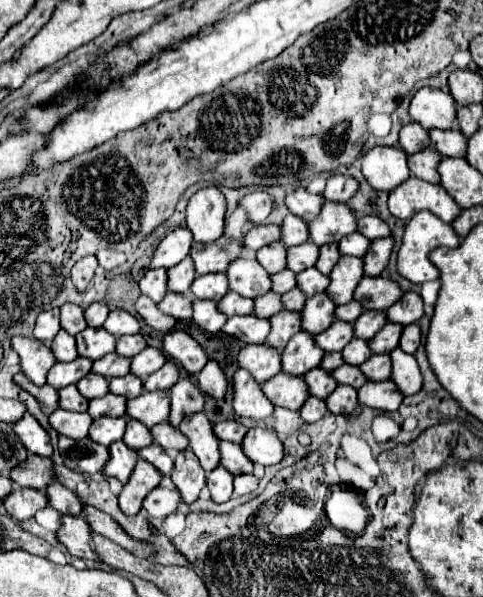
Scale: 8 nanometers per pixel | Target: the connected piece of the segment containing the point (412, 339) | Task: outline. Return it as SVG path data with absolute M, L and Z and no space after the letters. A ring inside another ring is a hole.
M417 323L407 325L407 327L403 329L399 347L403 347L405 353L415 353L417 347L419 347L419 343L421 343L421 327L419 327Z

